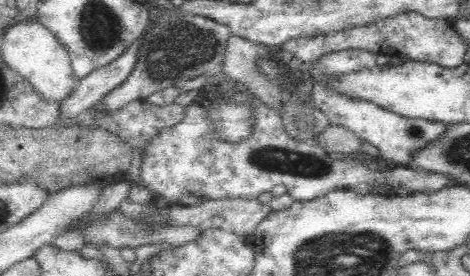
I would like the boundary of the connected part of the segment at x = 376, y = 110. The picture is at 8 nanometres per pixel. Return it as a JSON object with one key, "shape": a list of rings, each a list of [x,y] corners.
{"shape":[[[320,83],[313,84],[311,98],[311,104],[320,113],[324,113],[331,124],[348,128],[348,130],[358,136],[361,142],[365,141],[372,144],[372,147],[378,150],[377,154],[380,158],[386,161],[390,160],[390,162],[404,167],[408,164],[414,164],[416,156],[422,150],[427,151],[428,148],[432,148],[438,140],[442,140],[442,136],[446,132],[452,130],[452,124],[450,123],[432,121],[422,116],[400,116],[395,112],[377,107],[376,104],[346,99],[340,95],[332,94],[332,91],[324,90]]]}

